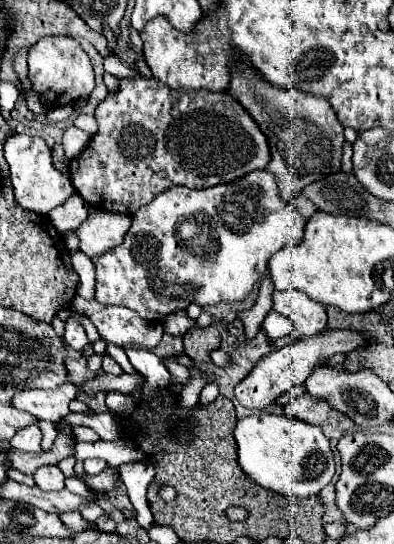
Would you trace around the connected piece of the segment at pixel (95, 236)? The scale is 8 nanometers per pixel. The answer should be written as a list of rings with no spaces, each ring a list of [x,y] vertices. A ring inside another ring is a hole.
[[[95,211],[75,231],[75,235],[81,239],[81,251],[93,259],[121,245],[129,225],[131,225],[129,215]]]

